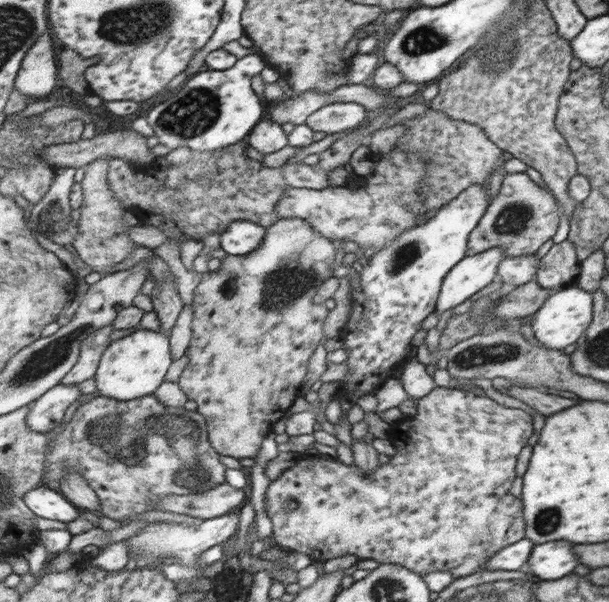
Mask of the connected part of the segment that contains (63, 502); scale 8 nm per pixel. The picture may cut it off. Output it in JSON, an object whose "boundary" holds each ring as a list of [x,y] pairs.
{"boundary":[[[44,485],[25,494],[24,498],[32,512],[43,519],[61,521],[66,524],[77,520],[82,512],[81,508],[70,501],[64,493]]]}

